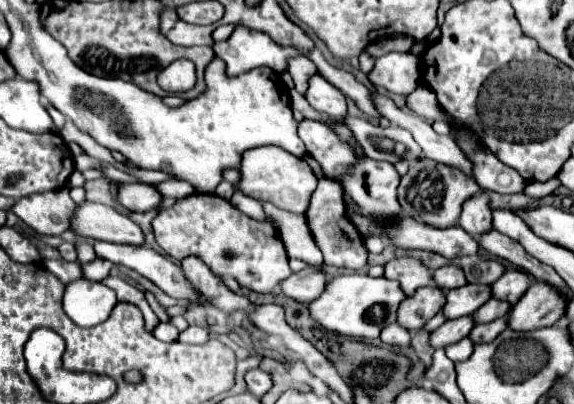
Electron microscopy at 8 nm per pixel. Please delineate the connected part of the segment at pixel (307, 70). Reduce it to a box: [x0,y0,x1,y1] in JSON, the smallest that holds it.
[288,58,316,94]

